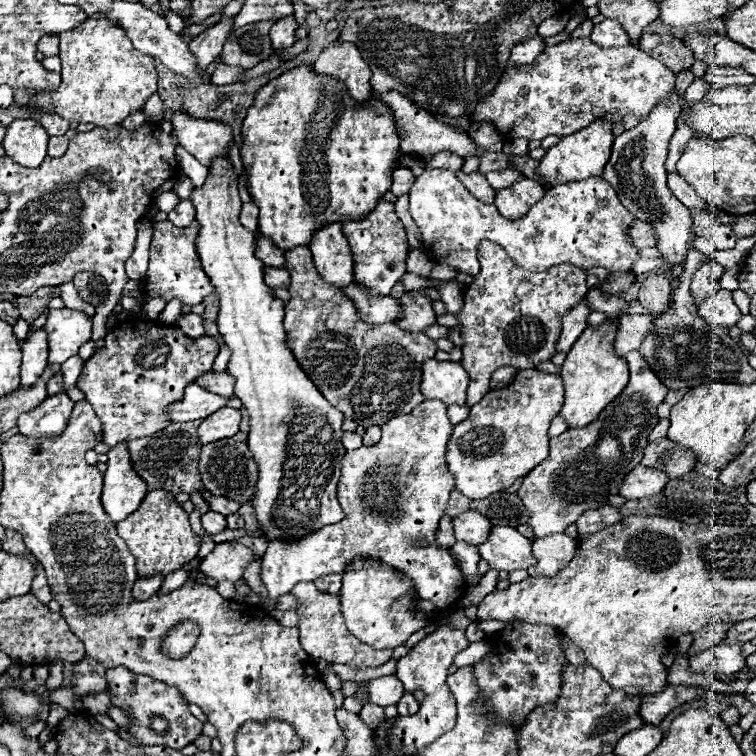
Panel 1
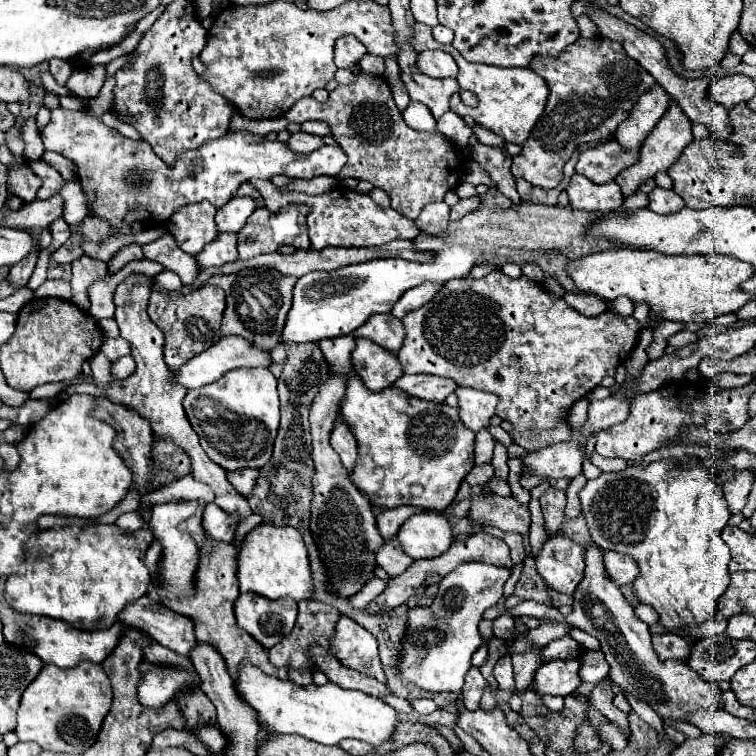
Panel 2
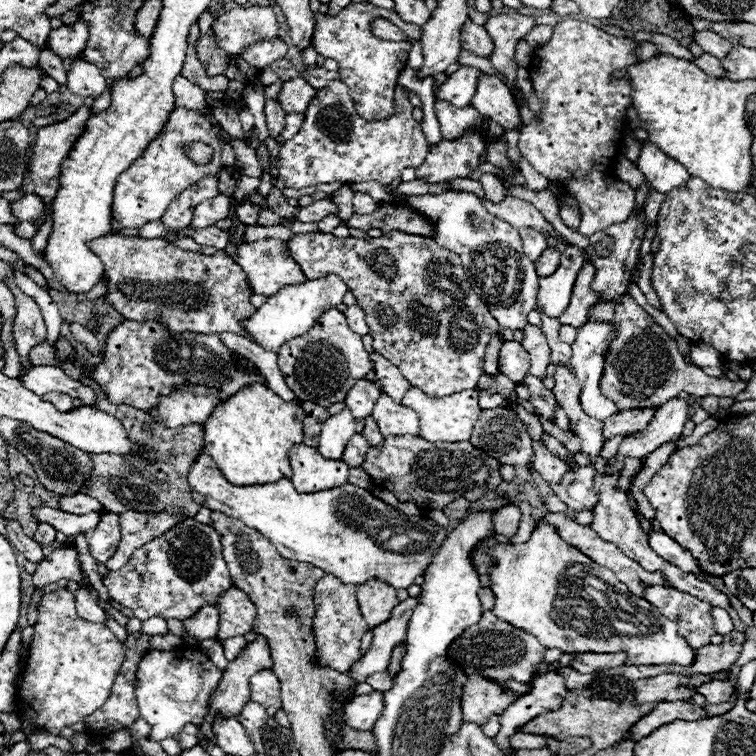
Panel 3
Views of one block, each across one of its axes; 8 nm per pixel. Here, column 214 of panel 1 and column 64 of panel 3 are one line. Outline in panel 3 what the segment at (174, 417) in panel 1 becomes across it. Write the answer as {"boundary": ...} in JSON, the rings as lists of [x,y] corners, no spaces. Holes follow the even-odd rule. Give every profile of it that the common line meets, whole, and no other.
{"boundary":[[[48,392],[48,394],[44,394],[42,398],[46,398],[48,402],[52,402],[60,412],[66,412],[66,410],[74,408],[74,406],[72,406],[72,398],[70,398],[70,396],[62,396],[60,392]]]}

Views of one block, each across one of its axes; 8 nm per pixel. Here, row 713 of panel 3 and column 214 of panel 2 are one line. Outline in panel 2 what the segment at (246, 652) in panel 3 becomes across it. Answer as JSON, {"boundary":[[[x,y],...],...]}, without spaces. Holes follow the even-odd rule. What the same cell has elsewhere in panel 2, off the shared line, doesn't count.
{"boundary":[[[210,202],[184,206],[174,214],[174,218],[170,218],[168,232],[176,238],[178,246],[186,254],[196,256],[206,244],[210,244],[218,236],[214,216],[216,208],[210,206]]]}

